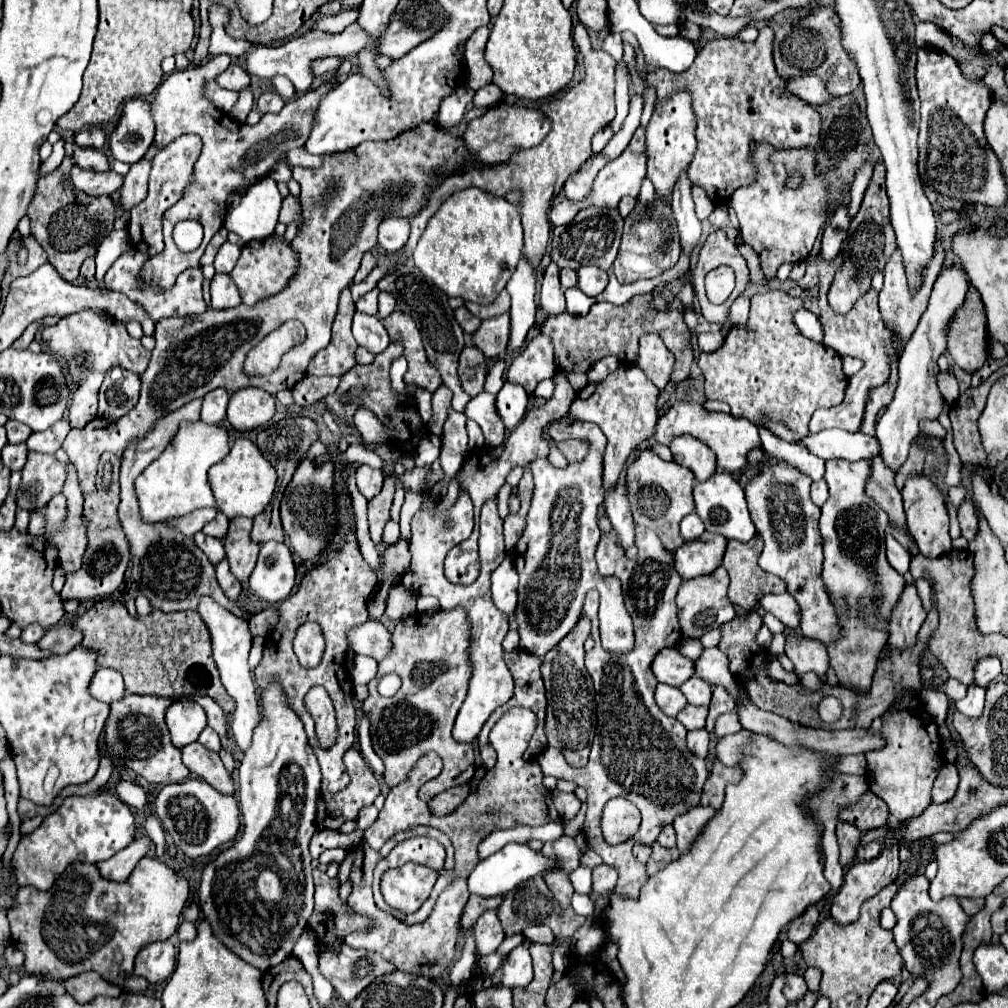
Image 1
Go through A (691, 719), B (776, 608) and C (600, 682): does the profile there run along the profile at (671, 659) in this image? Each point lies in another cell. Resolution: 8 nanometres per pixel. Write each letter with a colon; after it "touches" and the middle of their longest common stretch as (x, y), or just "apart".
A: apart
B: apart
C: touches (651, 664)

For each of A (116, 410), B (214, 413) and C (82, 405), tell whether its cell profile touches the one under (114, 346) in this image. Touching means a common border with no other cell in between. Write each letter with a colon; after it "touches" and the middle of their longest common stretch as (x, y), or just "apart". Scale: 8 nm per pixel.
A: touches (132, 372)
B: apart
C: touches (87, 376)

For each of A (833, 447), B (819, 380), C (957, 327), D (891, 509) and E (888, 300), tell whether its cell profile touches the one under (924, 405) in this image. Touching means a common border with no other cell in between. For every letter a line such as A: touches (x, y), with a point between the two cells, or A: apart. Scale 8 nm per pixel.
A: touches (878, 441)
B: apart
C: touches (957, 310)
D: touches (886, 465)
E: touches (922, 313)

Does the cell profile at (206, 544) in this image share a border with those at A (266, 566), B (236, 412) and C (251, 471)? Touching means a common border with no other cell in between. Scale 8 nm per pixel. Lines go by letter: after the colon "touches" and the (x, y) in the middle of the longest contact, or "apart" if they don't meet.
A: apart
B: apart
C: apart

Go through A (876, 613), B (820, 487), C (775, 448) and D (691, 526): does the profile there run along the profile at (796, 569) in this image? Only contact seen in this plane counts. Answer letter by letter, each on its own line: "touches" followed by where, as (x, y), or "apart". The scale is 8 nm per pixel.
A: touches (822, 560)
B: touches (811, 498)
C: touches (793, 467)
D: apart

